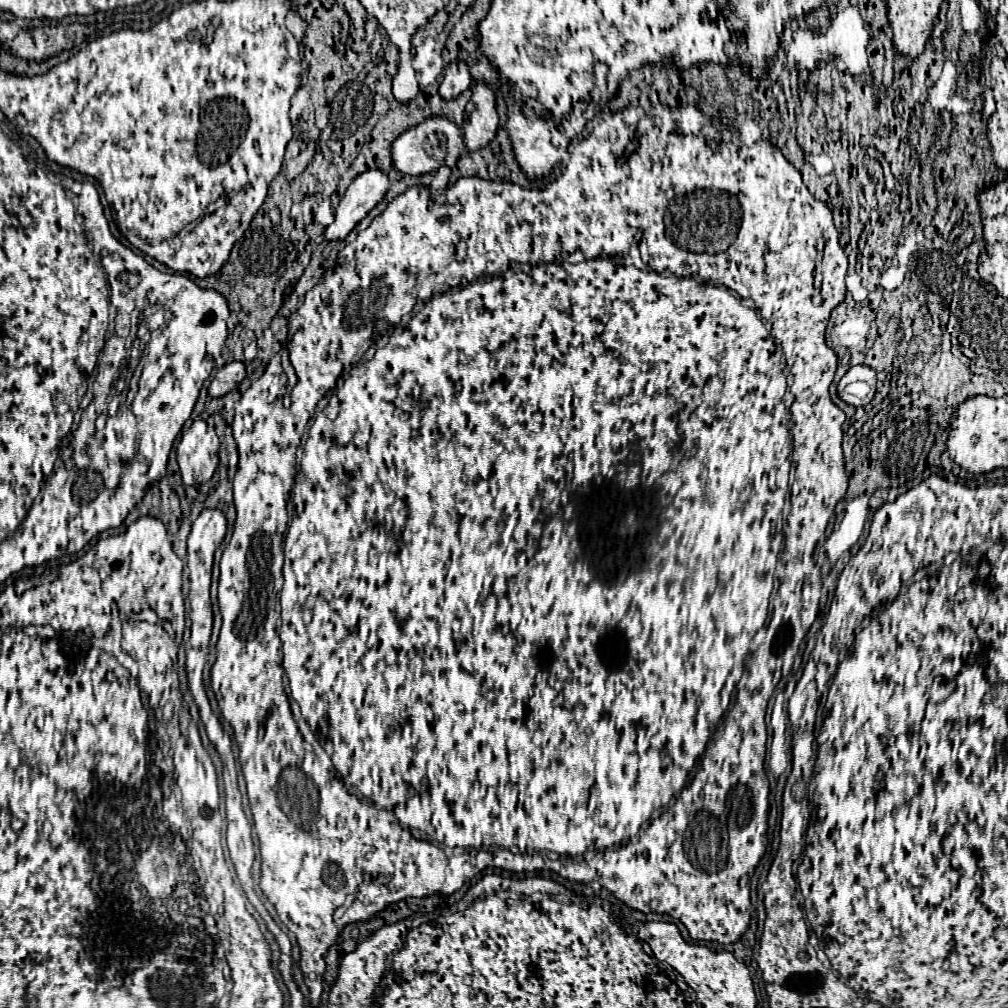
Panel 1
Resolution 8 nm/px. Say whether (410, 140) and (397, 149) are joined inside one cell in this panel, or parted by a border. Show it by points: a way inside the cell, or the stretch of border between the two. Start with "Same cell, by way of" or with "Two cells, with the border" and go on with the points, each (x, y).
Same cell, by way of (403, 145)

